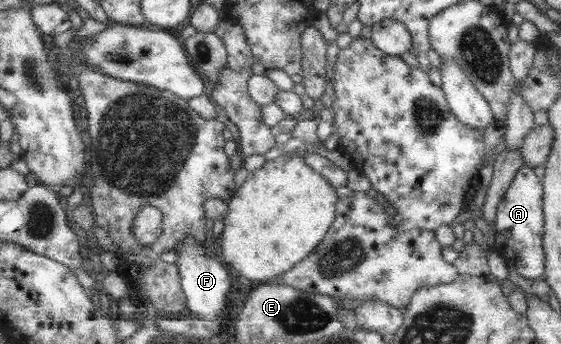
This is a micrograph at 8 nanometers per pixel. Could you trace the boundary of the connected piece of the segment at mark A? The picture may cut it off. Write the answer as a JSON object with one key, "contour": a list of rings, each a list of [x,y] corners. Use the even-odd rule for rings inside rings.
{"contour":[[[520,166],[510,182],[509,189],[501,195],[493,220],[495,234],[491,249],[503,257],[508,270],[518,273],[524,279],[539,279],[544,271],[544,254],[541,248],[542,194],[541,182],[532,172],[532,168]]]}

